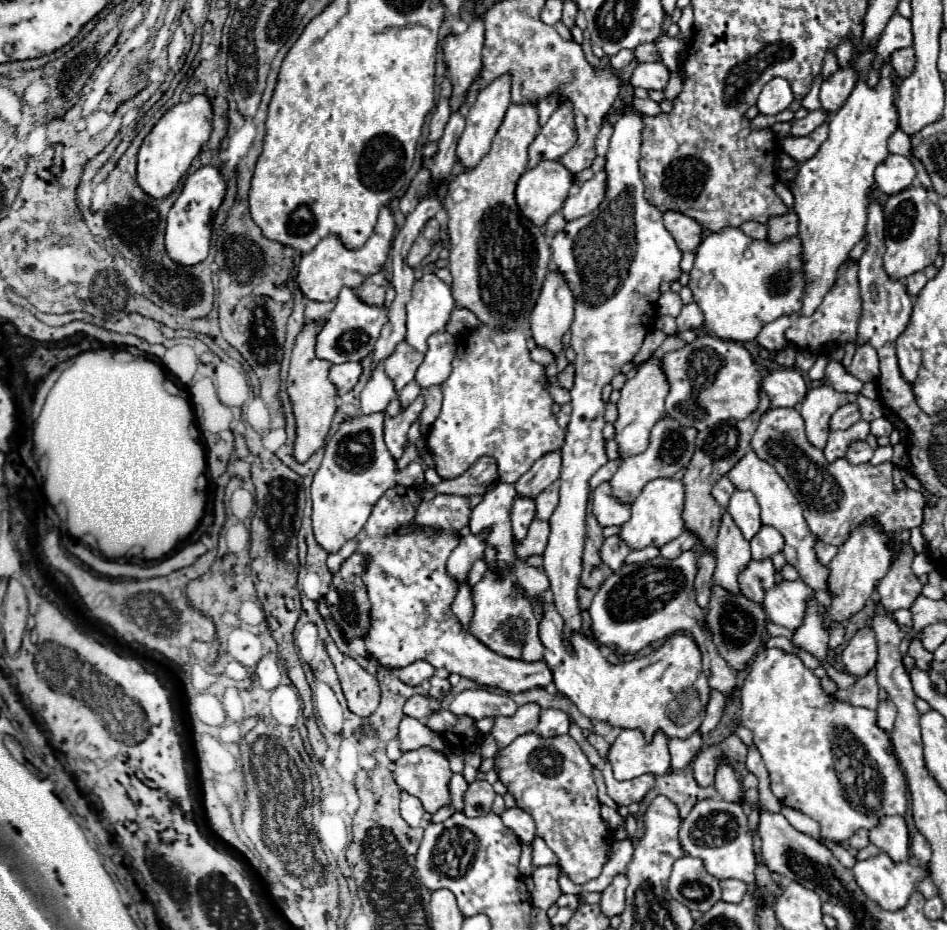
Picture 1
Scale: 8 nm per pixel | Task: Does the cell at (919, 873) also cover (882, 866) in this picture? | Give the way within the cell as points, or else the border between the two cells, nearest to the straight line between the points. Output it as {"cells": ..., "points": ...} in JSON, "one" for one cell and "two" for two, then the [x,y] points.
{"cells":"one","points":[[915,877],[889,881]]}

